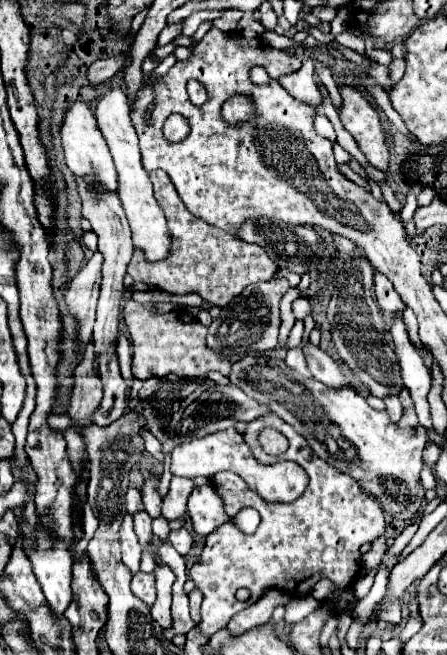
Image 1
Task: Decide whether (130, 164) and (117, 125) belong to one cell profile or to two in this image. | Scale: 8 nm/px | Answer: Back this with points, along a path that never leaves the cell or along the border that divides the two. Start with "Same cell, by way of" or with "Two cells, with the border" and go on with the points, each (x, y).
Same cell, by way of (118, 145)

